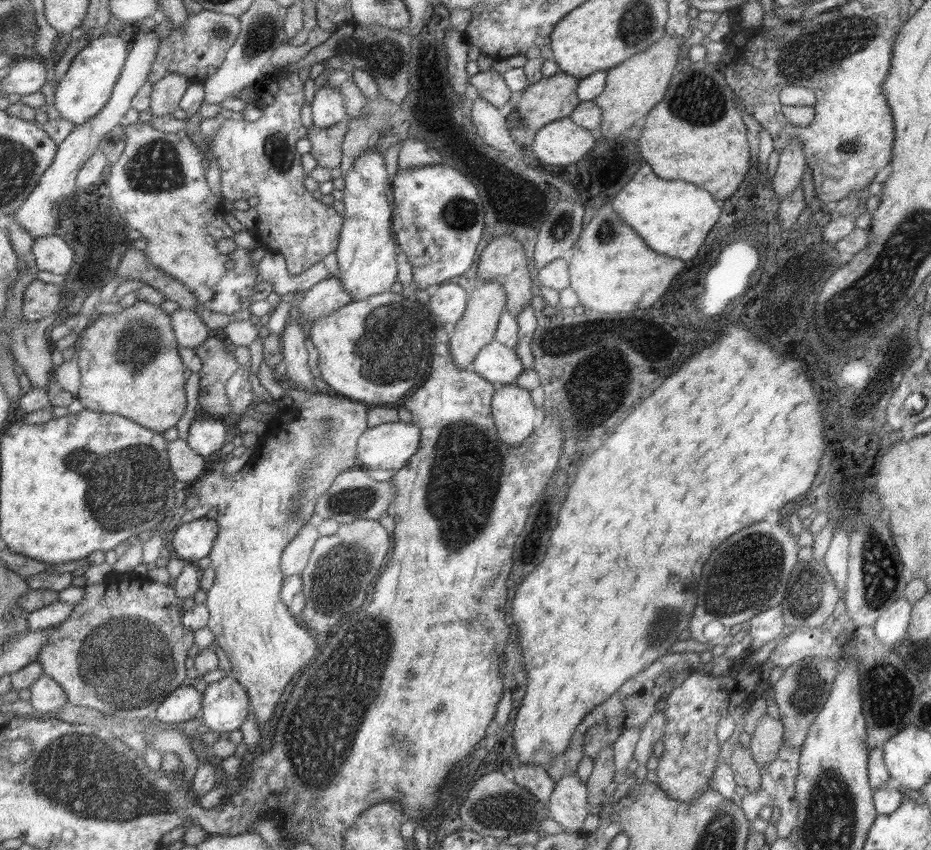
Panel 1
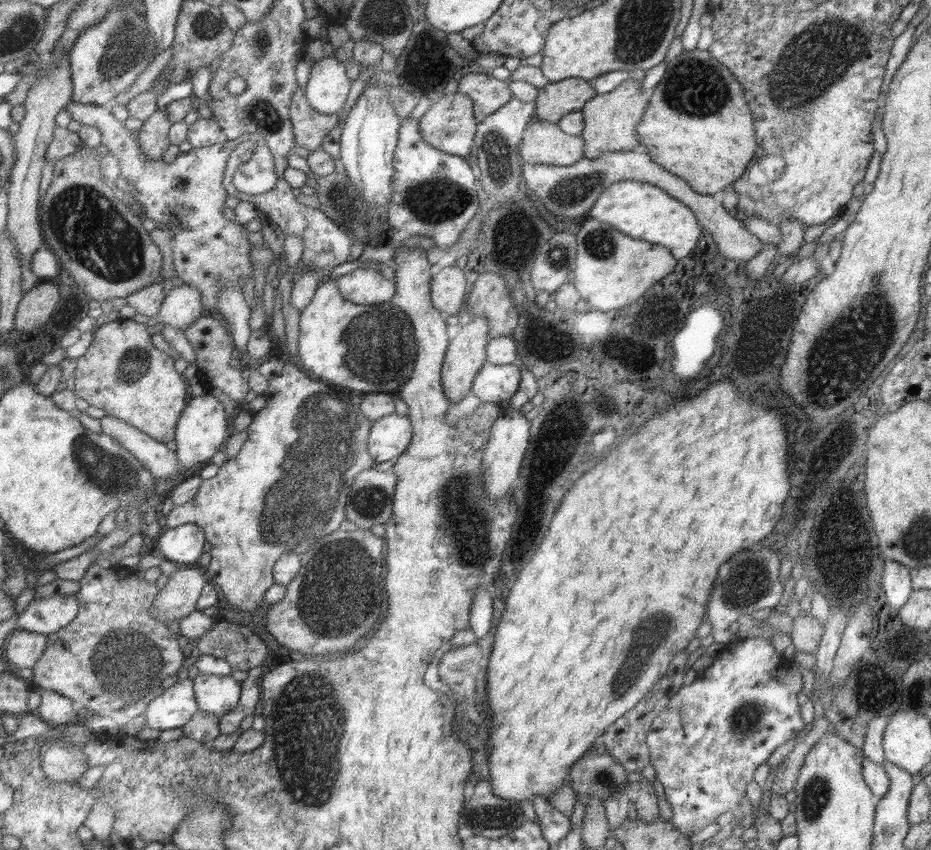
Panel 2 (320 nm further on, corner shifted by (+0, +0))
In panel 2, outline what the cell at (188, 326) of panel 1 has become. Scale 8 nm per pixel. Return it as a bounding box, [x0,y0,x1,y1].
[146,283,203,332]

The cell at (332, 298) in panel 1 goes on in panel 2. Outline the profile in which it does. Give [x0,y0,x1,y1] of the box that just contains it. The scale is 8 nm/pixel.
[333,267,395,306]

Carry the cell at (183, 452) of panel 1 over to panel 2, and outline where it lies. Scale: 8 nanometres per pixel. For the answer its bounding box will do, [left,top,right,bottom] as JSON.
[101,415,178,478]

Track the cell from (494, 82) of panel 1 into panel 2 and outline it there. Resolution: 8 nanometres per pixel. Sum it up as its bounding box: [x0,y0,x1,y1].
[457,73,511,122]

